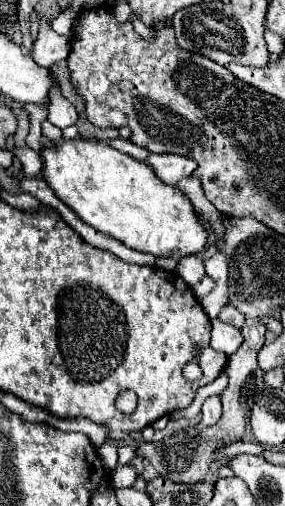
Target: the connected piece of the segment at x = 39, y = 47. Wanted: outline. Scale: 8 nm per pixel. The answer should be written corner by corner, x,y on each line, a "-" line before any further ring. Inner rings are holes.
43,17
39,25
39,39
33,45
33,59
37,59
39,63
57,63
65,60
69,51
69,37
55,33
49,21

